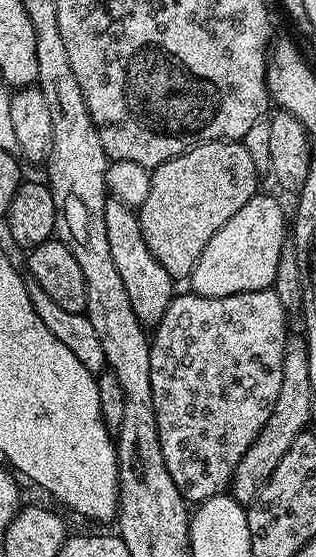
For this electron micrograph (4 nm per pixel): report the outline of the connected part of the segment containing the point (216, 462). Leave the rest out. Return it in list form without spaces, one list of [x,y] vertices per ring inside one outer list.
[[[262,288],[256,292],[246,292],[229,298],[184,303],[180,303],[171,313],[171,319],[163,333],[162,343],[153,356],[153,402],[155,403],[157,434],[161,441],[161,450],[166,456],[167,477],[171,479],[174,491],[186,503],[193,504],[193,502],[203,502],[209,498],[218,497],[239,455],[249,448],[253,438],[257,438],[261,426],[265,426],[265,418],[269,418],[273,410],[273,402],[277,402],[277,394],[281,391],[281,362],[289,335],[289,329],[287,329],[289,313],[282,308],[280,299],[271,288]]]

